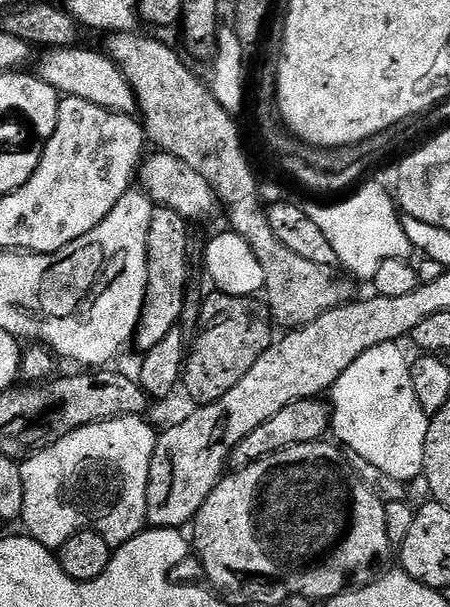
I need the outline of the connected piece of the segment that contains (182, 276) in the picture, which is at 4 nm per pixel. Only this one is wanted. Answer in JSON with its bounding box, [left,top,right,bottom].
[133,206,191,352]

